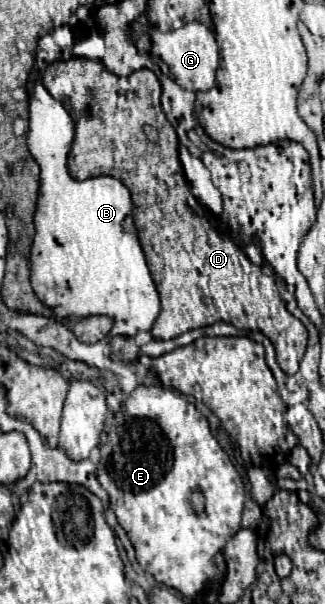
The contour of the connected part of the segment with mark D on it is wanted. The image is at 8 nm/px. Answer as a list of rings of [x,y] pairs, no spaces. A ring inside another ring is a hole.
[[[72,58],[68,62],[54,62],[46,68],[44,76],[42,76],[42,82],[46,86],[46,90],[50,90],[50,94],[54,98],[58,98],[64,106],[66,106],[66,112],[70,112],[74,124],[76,124],[76,138],[74,138],[74,144],[72,144],[72,150],[68,154],[68,170],[72,172],[70,176],[74,180],[86,180],[86,178],[94,178],[94,176],[114,176],[118,180],[122,180],[122,184],[130,190],[132,194],[132,202],[134,202],[134,224],[136,224],[136,230],[138,230],[138,238],[140,238],[140,246],[144,250],[144,256],[146,256],[146,262],[148,262],[148,268],[152,272],[152,280],[156,284],[156,290],[158,290],[158,296],[160,296],[160,314],[152,326],[152,334],[156,340],[170,340],[170,338],[176,338],[178,334],[186,332],[186,330],[192,330],[196,328],[202,328],[207,325],[211,325],[215,322],[230,322],[238,329],[245,331],[257,331],[260,330],[264,336],[270,338],[270,342],[274,344],[274,350],[276,350],[276,360],[278,360],[278,366],[282,368],[282,371],[286,375],[294,375],[294,372],[298,370],[298,364],[304,356],[304,350],[306,350],[306,340],[308,340],[308,332],[304,328],[304,324],[300,320],[296,320],[284,306],[284,302],[280,300],[280,294],[276,292],[276,284],[274,284],[274,278],[272,276],[266,276],[262,271],[261,266],[250,264],[249,258],[246,256],[244,250],[238,248],[230,238],[222,238],[220,232],[216,230],[214,222],[212,222],[212,214],[208,210],[204,210],[190,194],[190,188],[186,184],[186,178],[184,178],[184,172],[182,172],[182,166],[180,166],[180,160],[176,162],[164,162],[164,158],[170,158],[170,156],[164,156],[160,152],[160,148],[152,142],[158,142],[158,136],[162,134],[162,124],[164,124],[165,114],[162,111],[160,97],[161,97],[161,84],[156,75],[147,68],[142,68],[138,72],[133,72],[132,76],[128,78],[118,78],[116,74],[108,72],[102,62],[96,62],[96,60],[88,60],[88,58]]]

